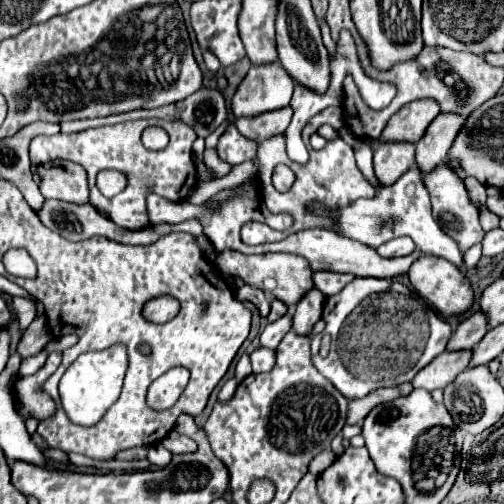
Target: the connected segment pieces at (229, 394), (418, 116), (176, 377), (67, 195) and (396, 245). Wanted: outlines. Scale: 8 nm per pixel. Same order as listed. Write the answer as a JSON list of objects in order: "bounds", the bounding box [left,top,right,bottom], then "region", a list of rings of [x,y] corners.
[{"bounds":[218,378,238,402],"region":[[[236,378],[228,380],[228,382],[222,386],[222,390],[220,390],[220,394],[218,394],[218,400],[220,400],[220,402],[228,402],[228,400],[232,400],[232,398],[234,398],[234,392],[236,392],[236,386],[238,386]]]},{"bounds":[378,100,440,144],"region":[[[416,100],[408,106],[402,106],[384,128],[384,134],[378,138],[388,142],[412,142],[416,144],[428,124],[440,114],[440,108],[434,100]]]},{"bounds":[148,368,190,411],"region":[[[172,368],[152,382],[148,390],[148,406],[156,411],[171,408],[188,384],[190,372],[186,368]]]},{"bounds":[38,160,88,204],"region":[[[66,160],[38,166],[42,176],[40,192],[46,198],[56,198],[72,204],[88,204],[88,178],[84,168]]]},{"bounds":[378,238,416,256],"region":[[[394,238],[386,244],[382,244],[378,248],[378,254],[380,256],[408,256],[408,254],[414,252],[414,248],[416,246],[414,246],[412,238]]]}]

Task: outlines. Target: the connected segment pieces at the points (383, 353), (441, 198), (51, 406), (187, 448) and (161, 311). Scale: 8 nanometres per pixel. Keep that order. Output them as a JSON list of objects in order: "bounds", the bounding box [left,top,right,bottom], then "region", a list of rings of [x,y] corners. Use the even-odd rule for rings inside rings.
[{"bounds":[312,278,452,400],"region":[[[354,278],[348,286],[344,286],[344,290],[340,290],[340,294],[326,298],[322,320],[326,322],[324,332],[332,336],[332,348],[330,348],[330,354],[322,358],[318,354],[318,336],[314,336],[312,364],[348,400],[364,398],[370,390],[376,390],[382,386],[398,386],[398,384],[410,382],[418,370],[422,370],[438,354],[446,350],[448,338],[452,334],[450,324],[442,316],[438,316],[416,290],[412,290],[410,286],[398,280],[388,280],[388,278]]]},{"bounds":[424,166,484,252],"region":[[[438,166],[432,172],[424,174],[424,186],[428,186],[428,194],[430,194],[430,202],[432,202],[432,214],[434,220],[438,222],[438,226],[460,244],[460,250],[466,252],[470,246],[474,246],[476,242],[482,242],[484,238],[484,230],[478,222],[478,210],[476,206],[470,202],[468,192],[464,182],[448,168]]]},{"bounds":[12,352,62,422],"region":[[[52,352],[52,354],[48,354],[48,360],[38,372],[30,376],[16,376],[12,380],[14,402],[24,420],[36,418],[40,422],[40,420],[56,414],[56,402],[46,392],[42,392],[41,387],[57,370],[61,361],[62,354]]]},{"bounds":[164,434,196,454],"region":[[[168,434],[168,438],[164,438],[164,448],[170,450],[172,454],[186,454],[186,452],[196,452],[196,442],[188,436],[180,436],[180,434]]]},{"bounds":[144,295,180,324],"region":[[[164,295],[156,298],[156,300],[150,300],[144,310],[146,310],[146,320],[152,320],[152,322],[158,322],[163,324],[168,322],[172,316],[176,316],[180,309],[180,303],[171,296]]]}]

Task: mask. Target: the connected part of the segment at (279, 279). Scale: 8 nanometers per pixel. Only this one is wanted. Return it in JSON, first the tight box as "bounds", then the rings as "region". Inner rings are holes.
{"bounds":[216,250,312,304],"region":[[[224,250],[216,258],[216,266],[222,272],[222,276],[238,276],[246,284],[256,286],[264,290],[266,294],[272,294],[274,298],[282,300],[284,304],[296,304],[312,286],[312,270],[304,258],[290,253],[271,253],[246,255],[234,250]]]}

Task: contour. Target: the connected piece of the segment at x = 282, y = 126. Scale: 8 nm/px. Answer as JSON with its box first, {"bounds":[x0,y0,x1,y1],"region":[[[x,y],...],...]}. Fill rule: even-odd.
{"bounds":[236,108,290,142],"region":[[[280,108],[276,112],[266,112],[256,118],[238,118],[236,128],[244,138],[250,138],[254,142],[264,142],[276,134],[282,134],[290,124],[290,110]]]}

